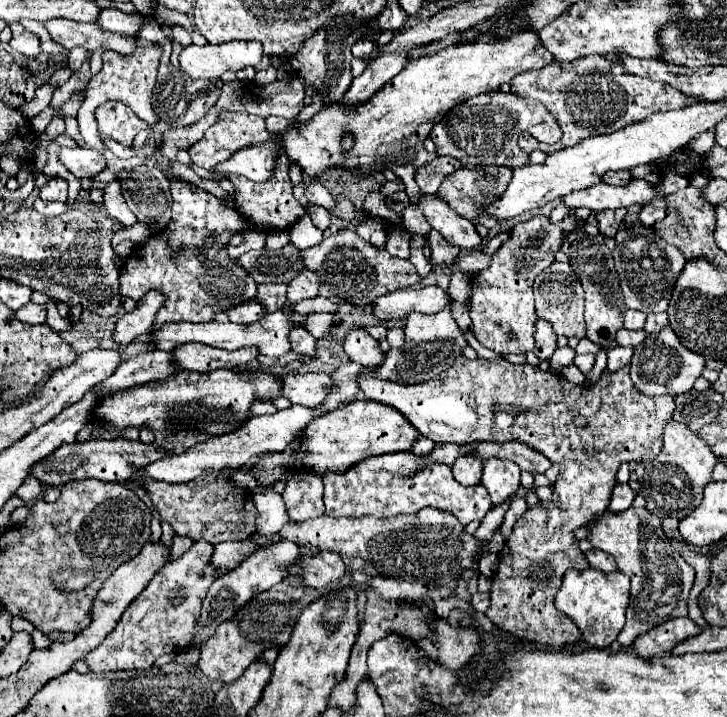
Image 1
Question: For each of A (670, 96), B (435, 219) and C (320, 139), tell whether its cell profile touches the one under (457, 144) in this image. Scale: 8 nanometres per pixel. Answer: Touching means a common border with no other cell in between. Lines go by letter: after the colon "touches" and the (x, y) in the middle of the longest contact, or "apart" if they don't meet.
A: touches (529, 132)
B: apart
C: touches (457, 104)

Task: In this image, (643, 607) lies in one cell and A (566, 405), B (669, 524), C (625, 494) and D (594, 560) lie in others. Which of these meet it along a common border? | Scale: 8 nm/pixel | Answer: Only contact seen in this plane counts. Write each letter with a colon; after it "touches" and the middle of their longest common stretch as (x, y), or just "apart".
A: touches (596, 518)
B: touches (663, 531)
C: touches (619, 511)
D: touches (608, 554)

